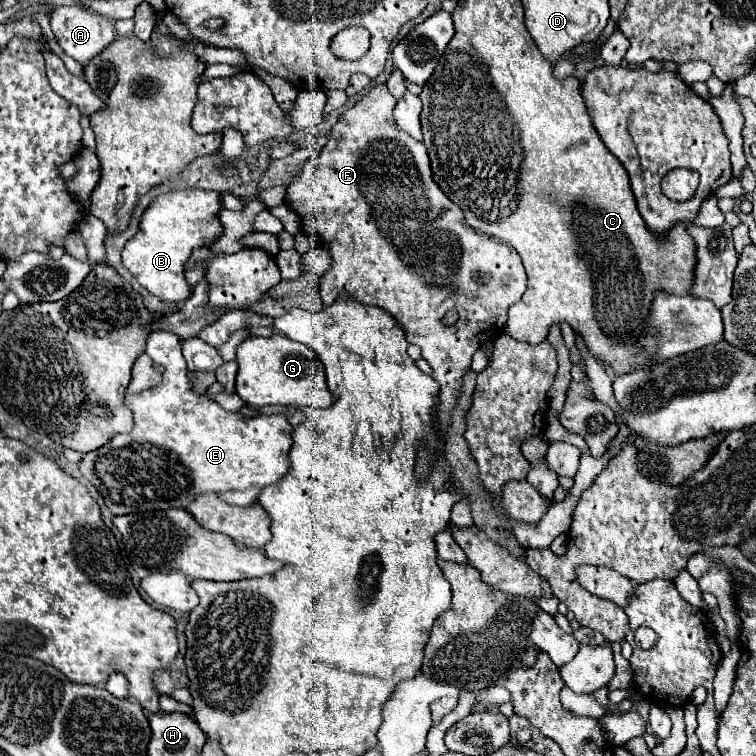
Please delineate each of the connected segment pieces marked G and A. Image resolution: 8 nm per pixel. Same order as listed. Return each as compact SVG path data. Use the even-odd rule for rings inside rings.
M272 334L268 338L252 336L246 338L236 352L238 374L236 394L246 402L248 408L262 408L270 404L280 406L312 406L326 408L332 404L332 394L326 386L326 374L320 358L308 346L286 338L284 334Z
M56 6L50 26L60 48L80 64L90 62L116 38L112 20L80 6Z

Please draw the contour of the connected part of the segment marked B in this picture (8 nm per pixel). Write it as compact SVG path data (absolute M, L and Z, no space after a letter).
M170 188L154 198L140 220L140 228L122 250L122 264L132 276L154 296L164 302L180 304L190 296L190 288L184 280L184 262L198 246L214 242L222 234L218 220L220 196L202 188Z

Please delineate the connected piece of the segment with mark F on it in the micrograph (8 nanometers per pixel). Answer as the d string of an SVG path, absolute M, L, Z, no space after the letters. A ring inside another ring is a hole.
M378 84L352 108L344 110L330 132L328 144L304 164L300 176L288 186L286 206L302 216L304 234L326 246L334 258L332 268L320 280L320 296L324 306L330 306L342 294L362 304L380 306L398 320L408 342L420 346L422 358L432 366L432 376L440 382L440 404L436 416L438 428L444 432L448 426L448 412L456 404L456 394L462 386L462 376L472 364L472 354L480 348L482 340L494 340L504 332L502 328L506 324L508 308L520 300L526 290L526 272L518 252L512 246L506 246L472 227L462 230L462 238L474 238L474 242L482 246L482 250L478 250L478 254L482 254L478 262L494 262L494 258L500 258L498 270L492 274L491 281L486 282L485 286L479 285L470 270L462 272L462 268L456 264L460 258L450 258L450 246L446 246L450 242L442 240L442 232L450 232L450 228L456 226L466 228L468 224L462 216L462 210L450 200L444 208L446 200L432 180L426 146L410 138L410 134L396 124L392 116L394 106L396 100L388 92L386 84ZM448 312L456 312L458 320L444 324L444 316Z

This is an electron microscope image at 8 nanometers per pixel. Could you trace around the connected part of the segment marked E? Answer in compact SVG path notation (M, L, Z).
M152 332L148 336L148 340L146 340L146 354L155 363L163 365L165 370L162 384L156 386L156 388L144 390L140 394L126 394L124 396L124 404L126 404L126 408L132 410L132 416L134 416L134 428L132 428L132 432L128 432L128 434L116 434L108 444L100 446L98 450L92 450L92 452L84 454L82 460L80 460L80 474L98 488L100 496L104 498L106 506L110 508L110 512L114 516L118 516L118 514L132 514L132 512L150 512L150 510L170 510L170 508L182 508L182 510L186 510L196 500L196 496L200 492L216 492L218 498L224 500L230 506L244 506L246 508L246 506L256 504L258 502L258 494L262 492L262 488L268 486L268 484L278 482L290 470L288 452L292 448L292 426L288 424L286 416L264 416L264 414L260 414L260 416L254 416L254 418L244 418L238 412L226 412L216 402L208 400L206 396L196 394L192 390L192 386L188 384L188 378L186 378L186 361L184 356L182 356L182 338L176 336L176 334L172 334L172 332Z

